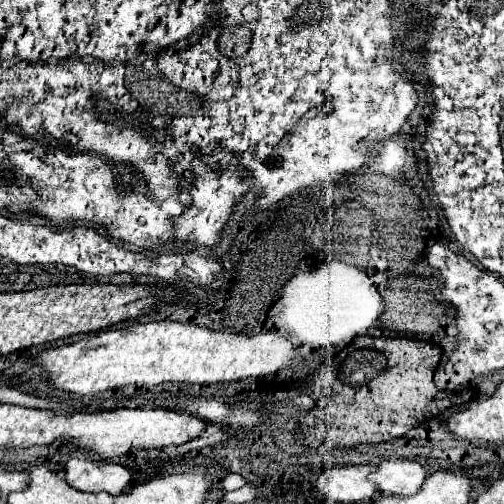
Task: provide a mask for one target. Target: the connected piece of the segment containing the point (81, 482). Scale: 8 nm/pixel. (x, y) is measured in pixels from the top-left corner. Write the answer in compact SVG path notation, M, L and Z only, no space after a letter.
M74 457L66 463L66 481L68 485L72 485L78 491L86 491L86 493L100 493L106 491L110 495L120 495L128 483L130 483L130 471L122 465L114 465L114 463L98 463L98 461L88 461L84 457Z

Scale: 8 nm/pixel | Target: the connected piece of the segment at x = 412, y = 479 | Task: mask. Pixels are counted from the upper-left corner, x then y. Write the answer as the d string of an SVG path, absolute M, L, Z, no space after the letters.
M388 459L380 463L378 469L368 477L380 493L408 497L422 487L426 479L426 467L416 459Z

